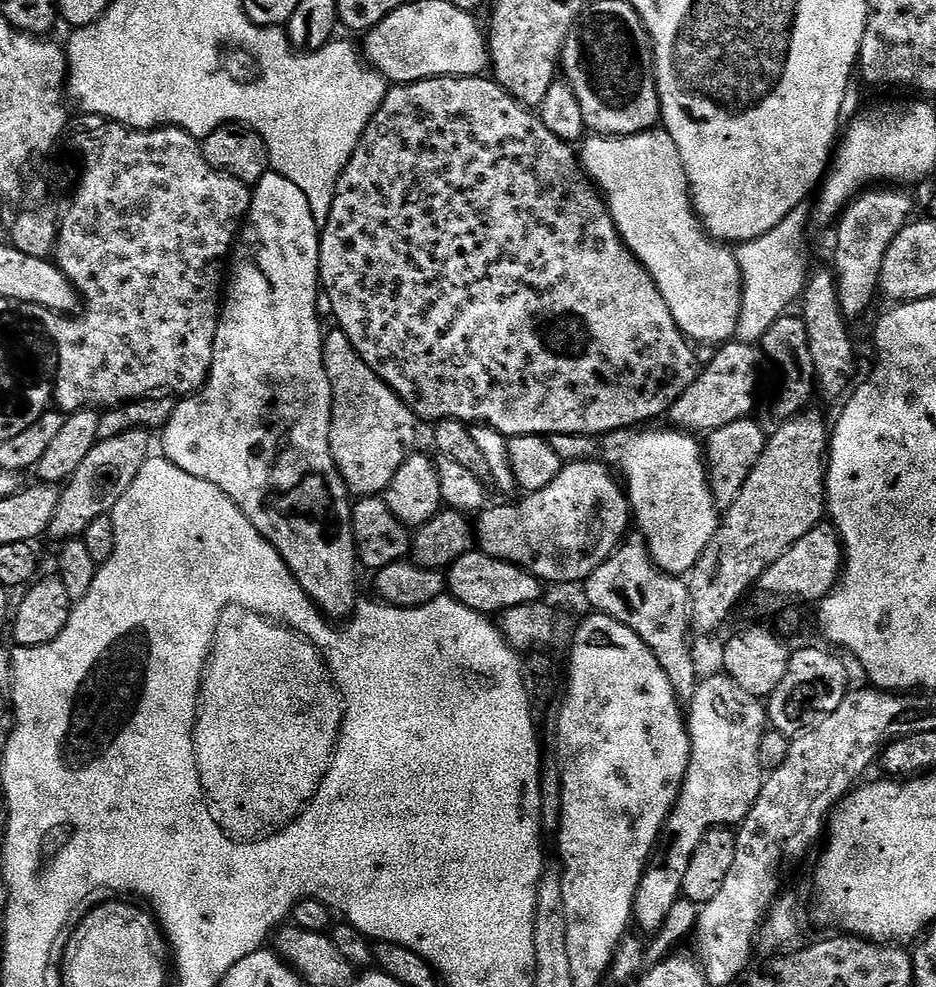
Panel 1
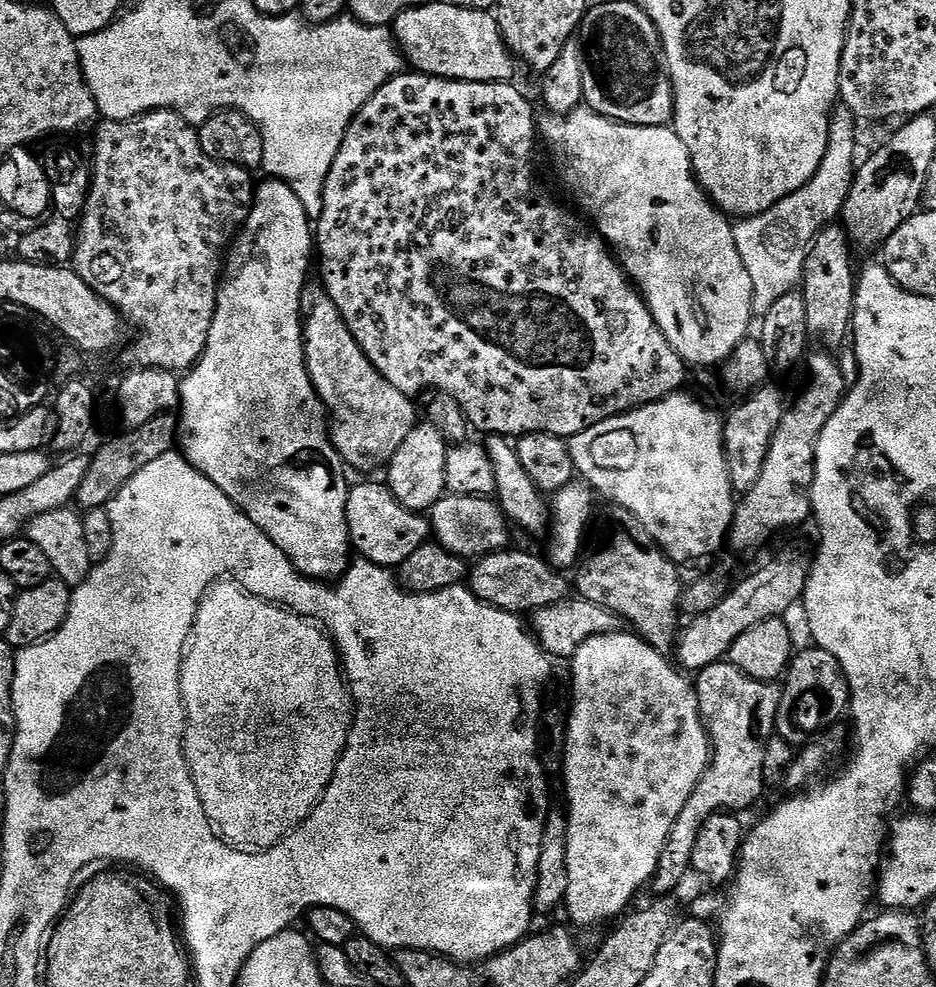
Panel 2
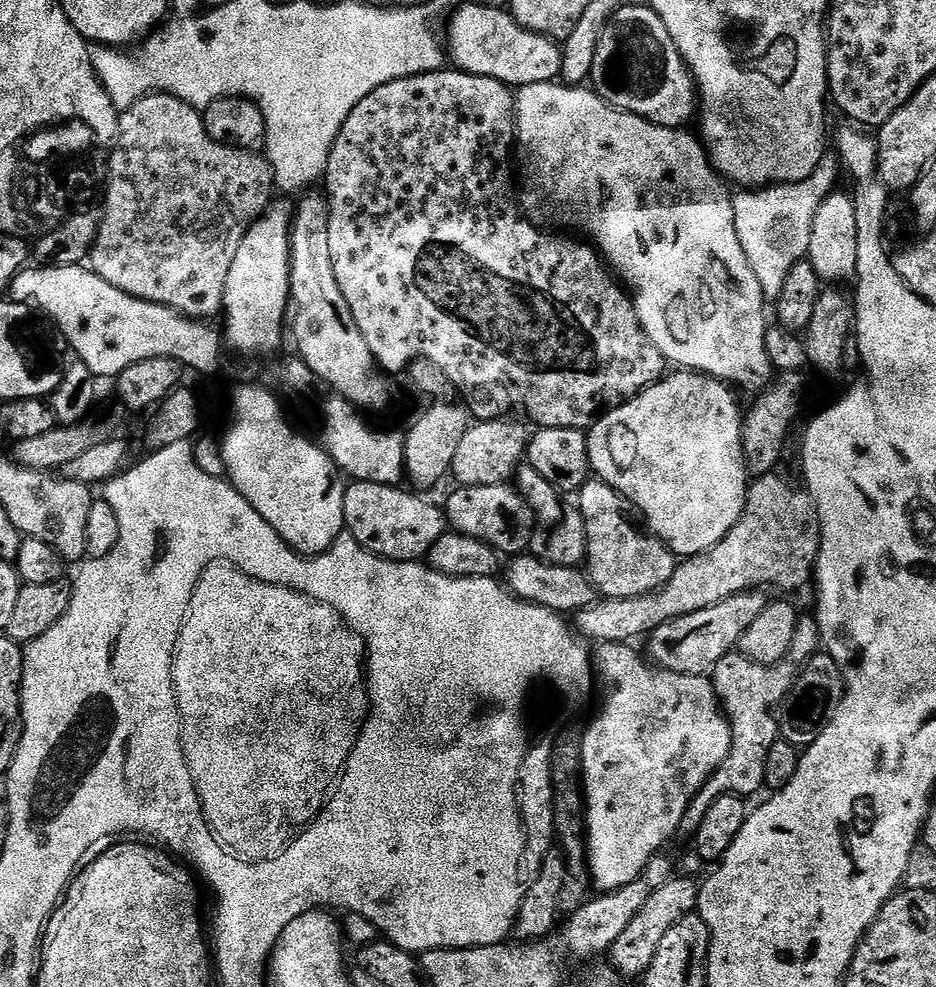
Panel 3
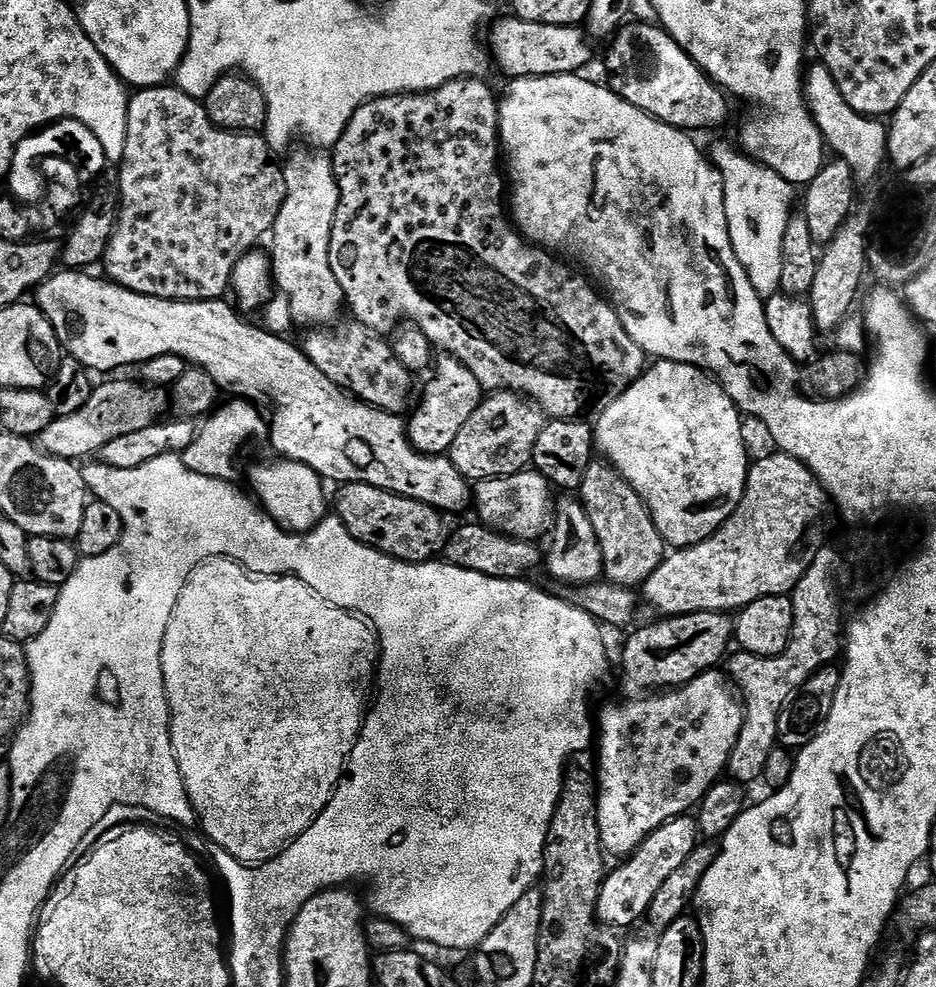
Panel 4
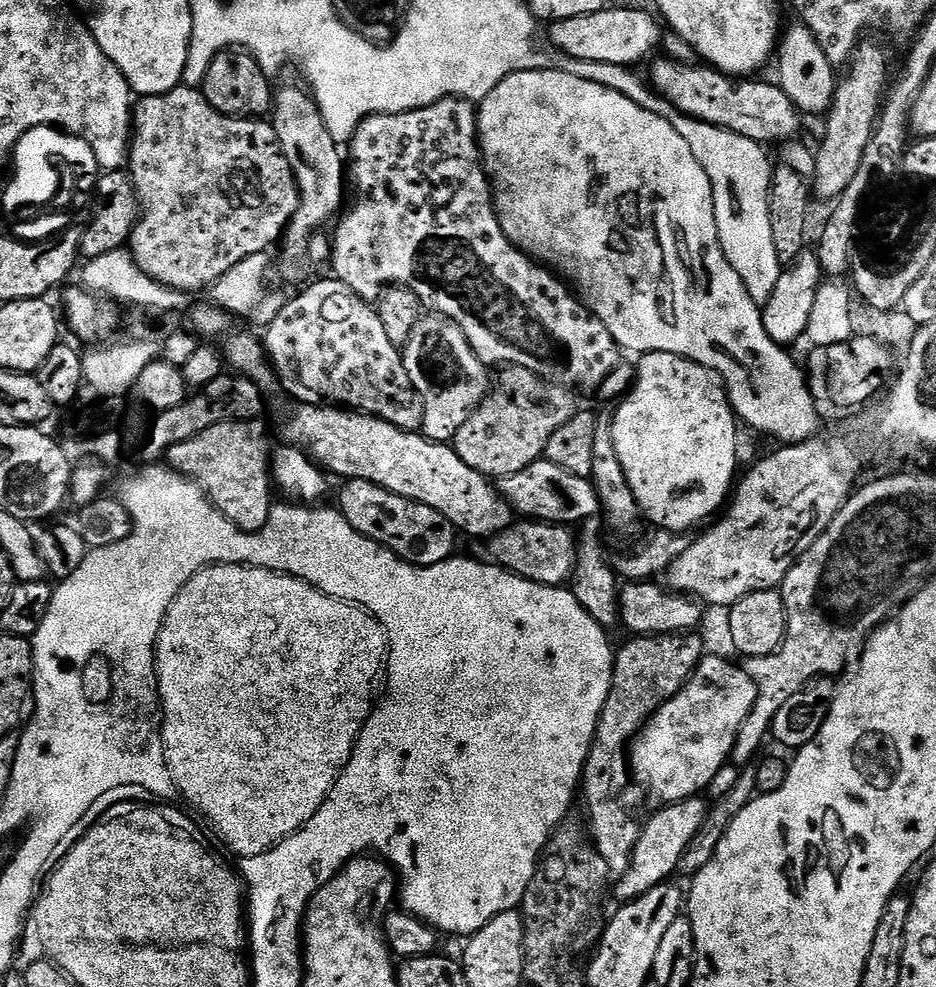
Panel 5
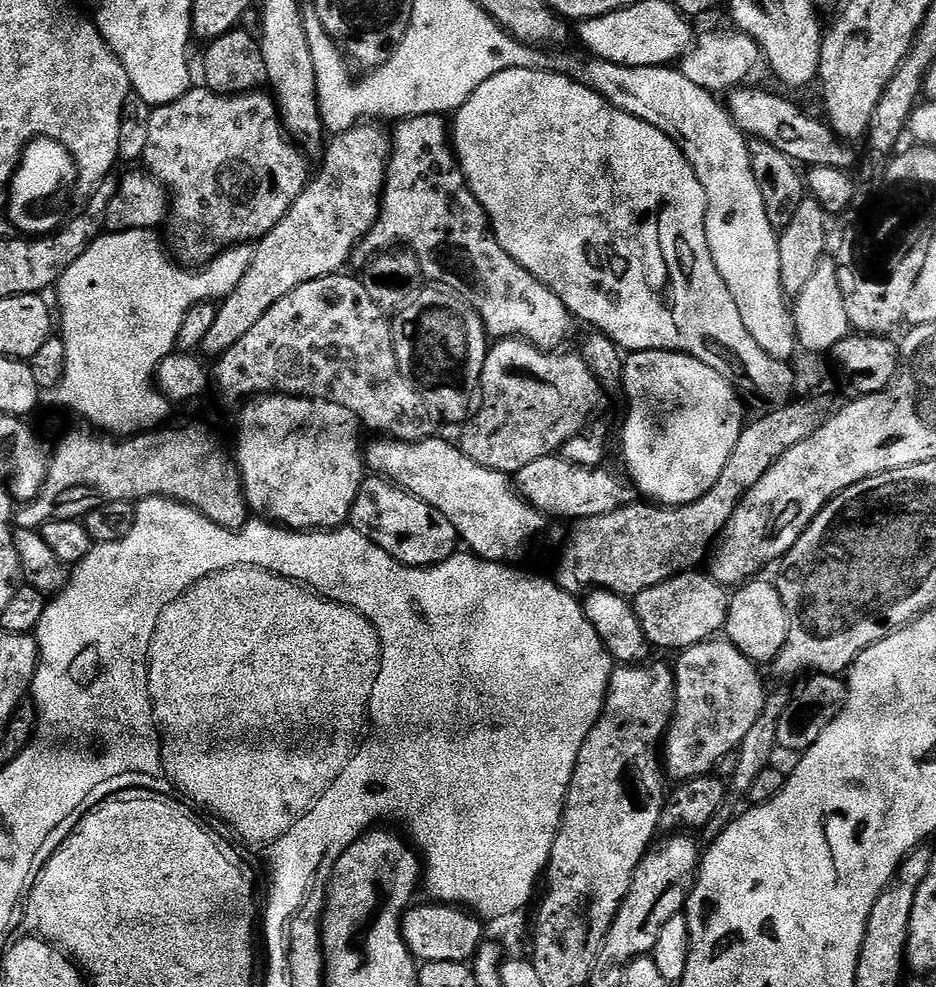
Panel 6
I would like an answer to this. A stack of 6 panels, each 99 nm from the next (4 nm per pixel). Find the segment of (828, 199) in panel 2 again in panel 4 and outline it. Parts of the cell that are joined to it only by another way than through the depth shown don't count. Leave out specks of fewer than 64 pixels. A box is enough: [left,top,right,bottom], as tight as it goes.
[710,143,794,298]

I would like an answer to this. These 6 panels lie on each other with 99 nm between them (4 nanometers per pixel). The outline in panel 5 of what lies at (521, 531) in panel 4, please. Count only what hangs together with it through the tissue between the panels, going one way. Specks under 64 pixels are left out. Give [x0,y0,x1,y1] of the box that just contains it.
[498,458,600,526]

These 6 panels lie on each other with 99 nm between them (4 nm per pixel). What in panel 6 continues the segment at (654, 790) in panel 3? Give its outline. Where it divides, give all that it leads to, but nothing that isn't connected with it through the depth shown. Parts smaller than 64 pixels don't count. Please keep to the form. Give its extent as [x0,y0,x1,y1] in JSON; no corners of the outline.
[662,638,766,781]

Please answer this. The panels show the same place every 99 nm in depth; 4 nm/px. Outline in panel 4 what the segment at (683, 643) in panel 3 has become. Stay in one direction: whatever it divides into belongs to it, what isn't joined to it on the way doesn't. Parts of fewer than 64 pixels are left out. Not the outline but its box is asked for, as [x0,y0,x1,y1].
[620,612,734,698]

